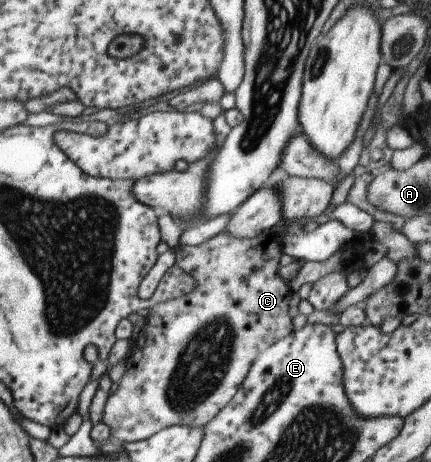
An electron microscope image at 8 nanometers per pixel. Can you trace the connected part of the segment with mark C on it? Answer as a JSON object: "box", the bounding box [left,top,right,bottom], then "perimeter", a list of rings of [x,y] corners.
{"box":[102,230,293,444],"perimeter":[[[271,230],[264,231],[262,234],[252,238],[243,239],[229,235],[228,231],[221,231],[210,240],[198,246],[180,244],[176,247],[175,264],[192,274],[195,280],[195,287],[188,294],[183,294],[177,299],[155,304],[149,308],[147,322],[135,339],[136,343],[134,346],[136,347],[133,348],[132,353],[124,360],[126,372],[120,380],[116,392],[107,398],[103,410],[102,421],[110,429],[111,440],[120,440],[124,444],[146,440],[153,434],[172,425],[190,425],[191,427],[204,428],[232,400],[259,352],[272,346],[277,340],[288,336],[293,331],[292,319],[288,313],[292,290],[288,282],[278,274],[278,269],[281,266],[279,258],[282,253],[281,236],[273,233]]]}

